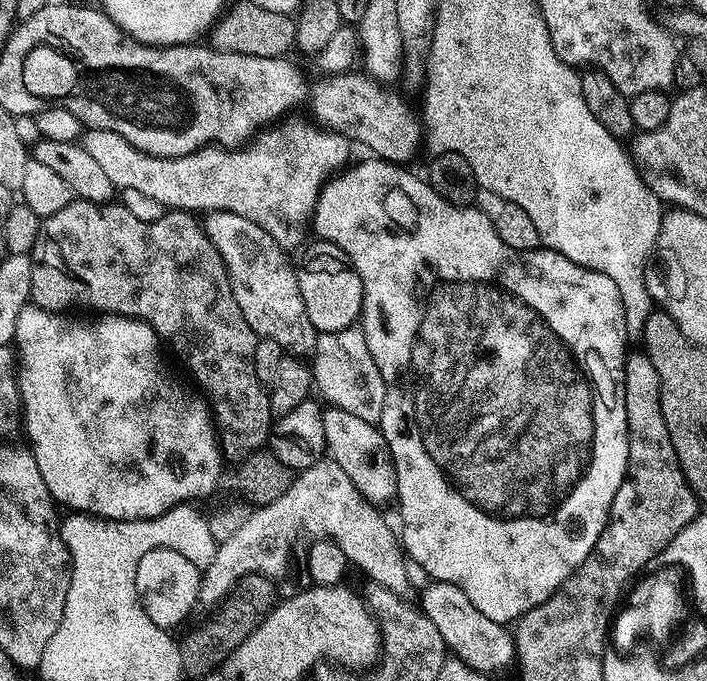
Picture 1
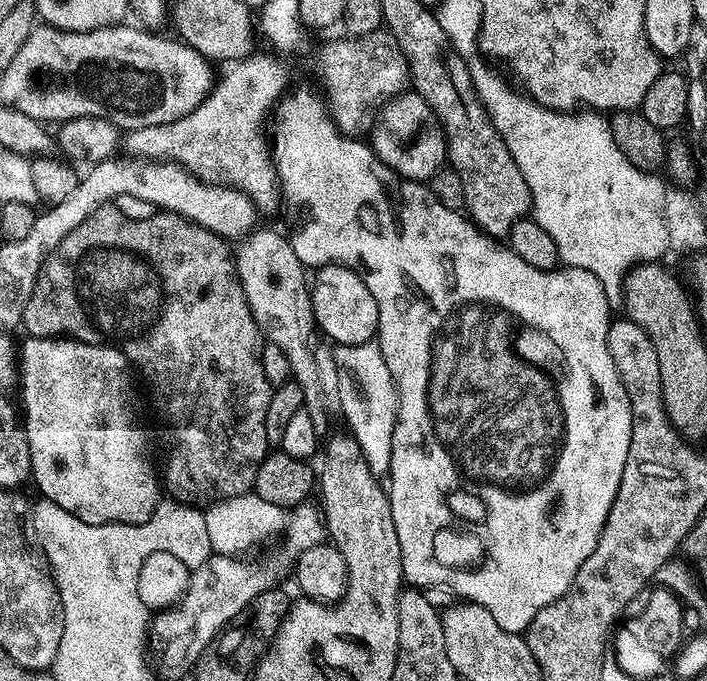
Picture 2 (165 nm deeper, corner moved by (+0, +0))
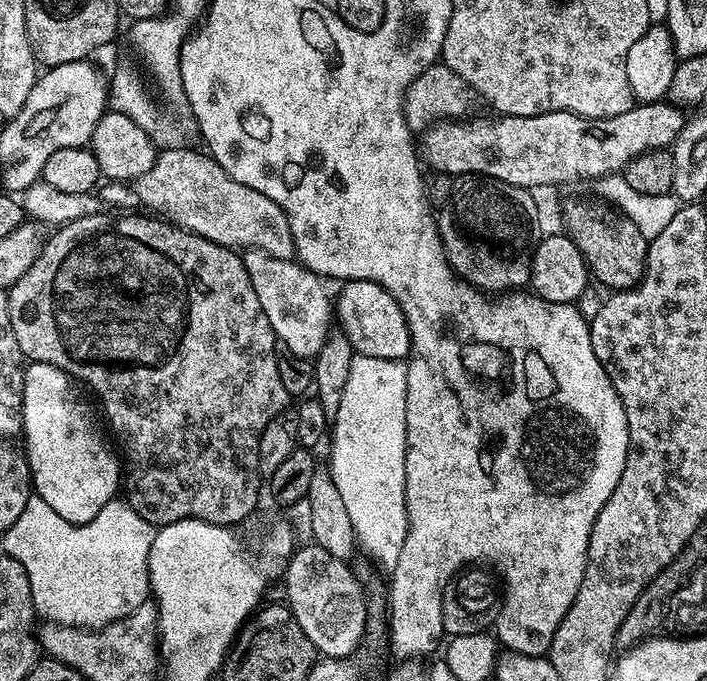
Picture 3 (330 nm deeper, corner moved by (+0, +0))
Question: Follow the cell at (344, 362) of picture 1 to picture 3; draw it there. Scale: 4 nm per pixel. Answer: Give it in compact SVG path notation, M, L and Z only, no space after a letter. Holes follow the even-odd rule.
M353 355L350 362L350 378L346 378L346 390L342 390L342 402L338 402L338 410L330 420L330 444L332 440L332 453L328 456L326 467L332 473L334 485L338 486L339 496L346 505L350 514L350 522L356 532L359 547L376 564L381 564L384 570L392 569L402 554L402 542L406 542L408 529L408 515L406 514L406 374L408 365L403 360L387 360L386 358L370 358L369 356Z

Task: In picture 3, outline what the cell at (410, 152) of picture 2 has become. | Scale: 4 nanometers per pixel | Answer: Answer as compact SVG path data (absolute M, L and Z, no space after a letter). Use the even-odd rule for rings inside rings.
M656 100L652 104L637 103L630 110L626 110L622 114L614 114L605 120L587 120L584 116L579 116L573 112L543 112L537 116L506 116L501 115L500 120L470 120L465 119L461 122L459 119L445 120L438 124L431 124L429 128L425 128L418 136L418 152L422 157L423 163L427 165L433 172L444 172L453 178L462 176L488 176L491 180L501 180L507 184L513 184L519 188L527 188L529 190L537 190L536 188L548 188L551 184L568 184L571 180L584 180L587 176L591 178L599 178L602 176L615 176L623 173L624 167L634 158L644 155L646 152L658 152L661 150L671 149L672 143L678 138L678 134L682 130L686 119L685 109L676 107L671 102L664 100Z

